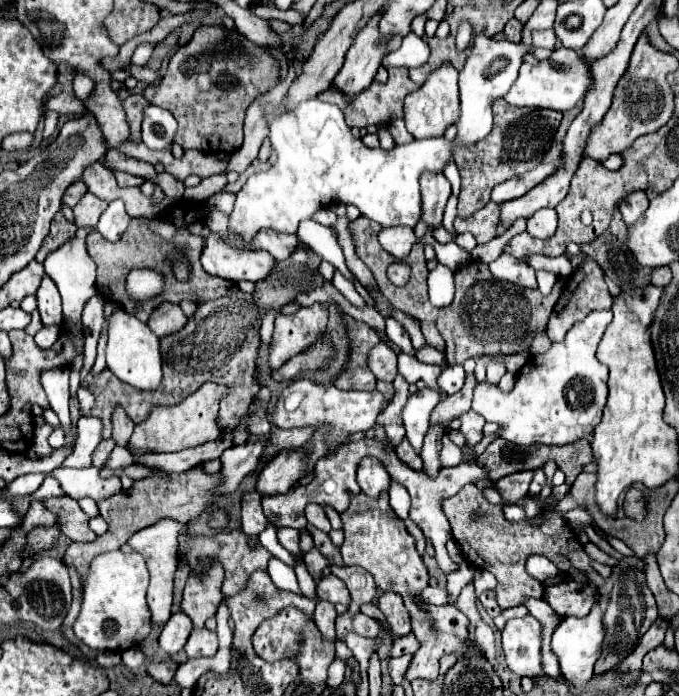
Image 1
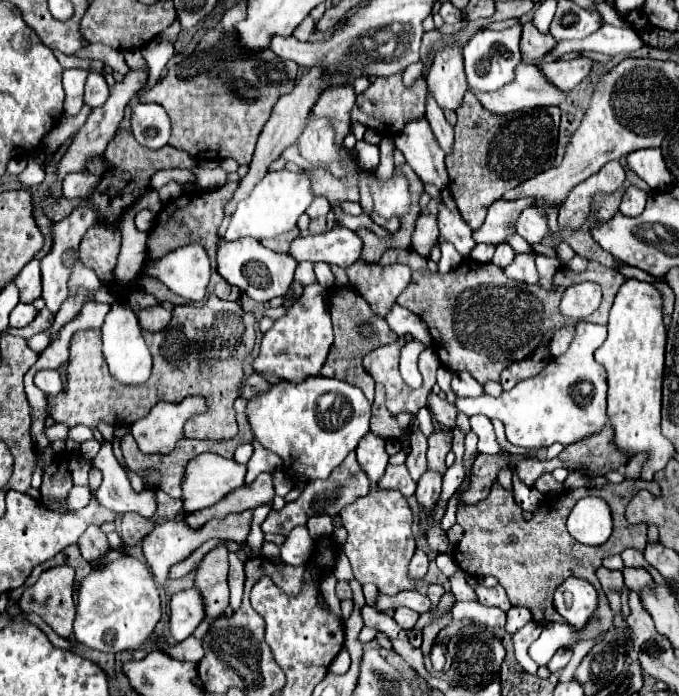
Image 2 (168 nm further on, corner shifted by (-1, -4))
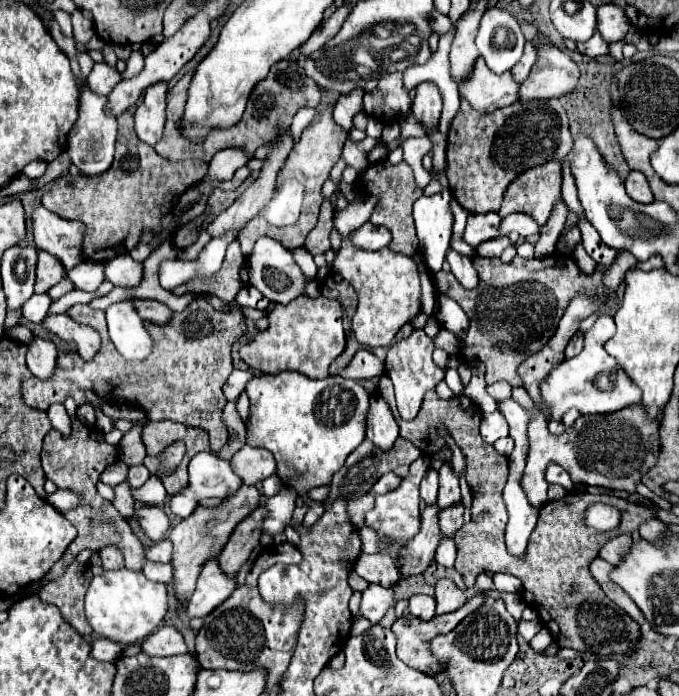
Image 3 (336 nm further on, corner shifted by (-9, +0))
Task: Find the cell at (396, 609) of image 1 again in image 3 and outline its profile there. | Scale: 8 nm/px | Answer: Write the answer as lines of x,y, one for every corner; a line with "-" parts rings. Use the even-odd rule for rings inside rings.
416,594
408,600
408,612
420,620
430,620
434,616
434,608
436,602
432,596
424,596
424,594

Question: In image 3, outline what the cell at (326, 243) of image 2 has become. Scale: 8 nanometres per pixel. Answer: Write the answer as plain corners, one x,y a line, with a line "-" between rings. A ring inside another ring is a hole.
366,222
358,230
354,230
346,240
360,250
382,250
384,246
390,244
390,238
392,236
388,230
384,230
382,226
372,226
370,222

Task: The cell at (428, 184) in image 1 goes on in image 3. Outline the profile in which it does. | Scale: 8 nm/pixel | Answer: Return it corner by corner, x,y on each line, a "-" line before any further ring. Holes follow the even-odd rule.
422,82
416,86
416,98
412,104
412,114
418,118
422,126
426,126
426,134
434,134
438,130
442,112
442,96
432,82

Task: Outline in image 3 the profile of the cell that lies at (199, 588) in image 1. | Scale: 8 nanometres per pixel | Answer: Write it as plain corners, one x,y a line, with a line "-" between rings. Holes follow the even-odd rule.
258,506
248,518
244,518
234,528
228,544
220,552
218,564
220,564
220,570
228,578
238,576
238,572
246,564
250,552
260,544
260,526
262,526
264,516
266,516
266,510
262,506

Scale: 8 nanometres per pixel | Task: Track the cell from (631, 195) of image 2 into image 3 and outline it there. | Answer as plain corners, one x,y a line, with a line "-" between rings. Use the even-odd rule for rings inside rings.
632,170
630,176
628,176
628,180
626,180
626,192
628,192
628,196
630,196
632,200
636,200
636,202
642,202
642,204
654,202
654,196
652,196
652,192
650,192
650,186
648,186
648,182
646,182
646,176
642,176
642,174
636,172
636,170

